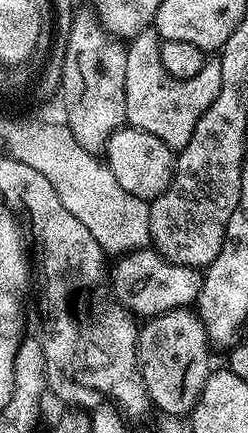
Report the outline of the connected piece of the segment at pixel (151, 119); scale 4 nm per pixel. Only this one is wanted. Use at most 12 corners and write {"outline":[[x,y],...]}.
{"outline":[[147,29],[126,47],[126,123],[171,149],[216,101],[222,60],[177,79]]}

